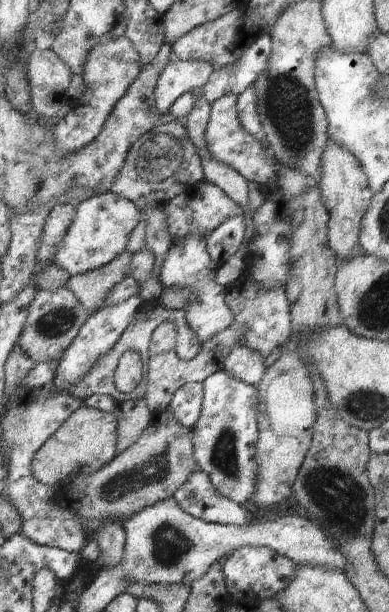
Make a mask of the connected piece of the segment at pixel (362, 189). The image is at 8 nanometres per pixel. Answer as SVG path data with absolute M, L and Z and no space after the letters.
M327 140L321 153L321 178L318 186L320 199L328 214L326 227L329 248L338 260L348 260L362 253L358 243L360 220L371 202L372 191L361 165L349 151Z

